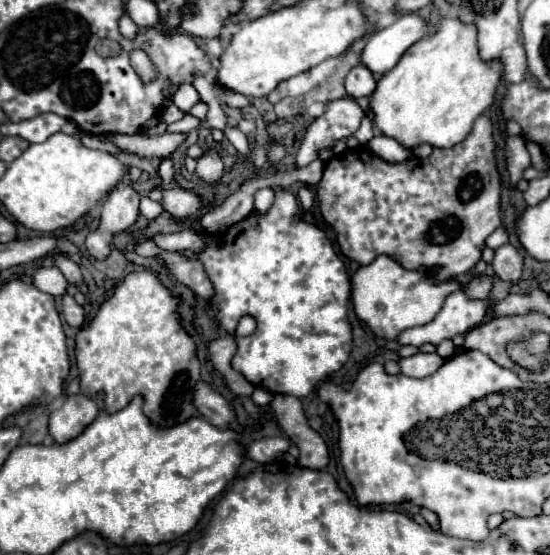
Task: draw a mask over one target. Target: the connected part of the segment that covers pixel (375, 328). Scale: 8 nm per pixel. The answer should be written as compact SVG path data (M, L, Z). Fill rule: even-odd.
M380 255L370 265L362 265L352 275L352 303L356 315L376 337L396 339L404 329L430 323L440 311L444 299L460 287L462 285L456 279L436 281L436 277L430 273L404 269L396 259Z

